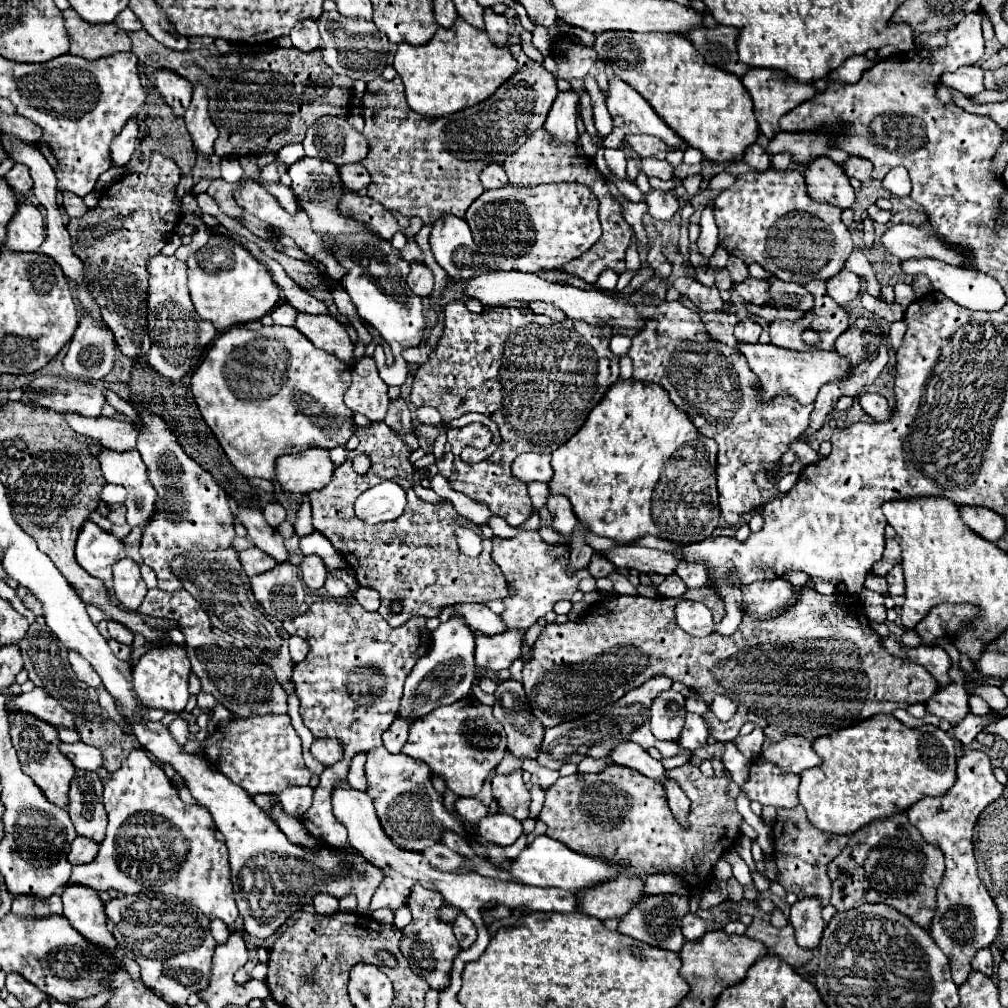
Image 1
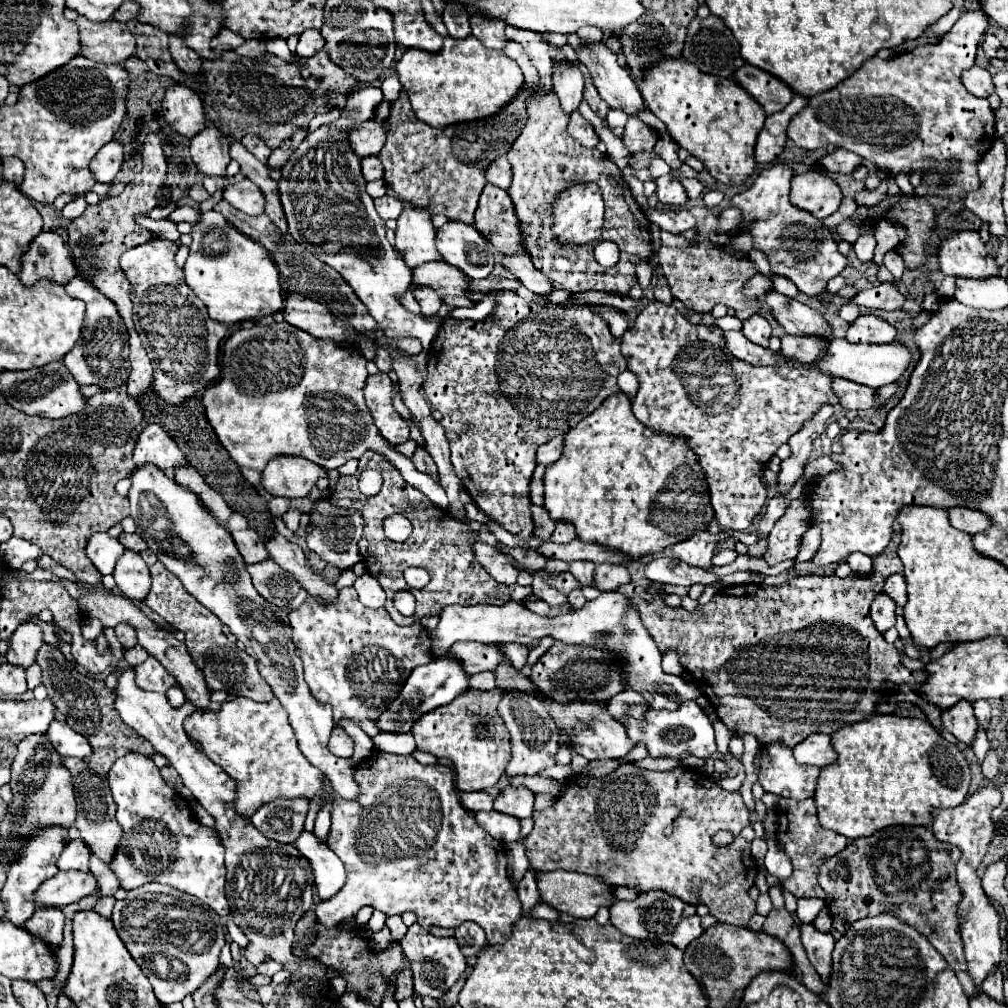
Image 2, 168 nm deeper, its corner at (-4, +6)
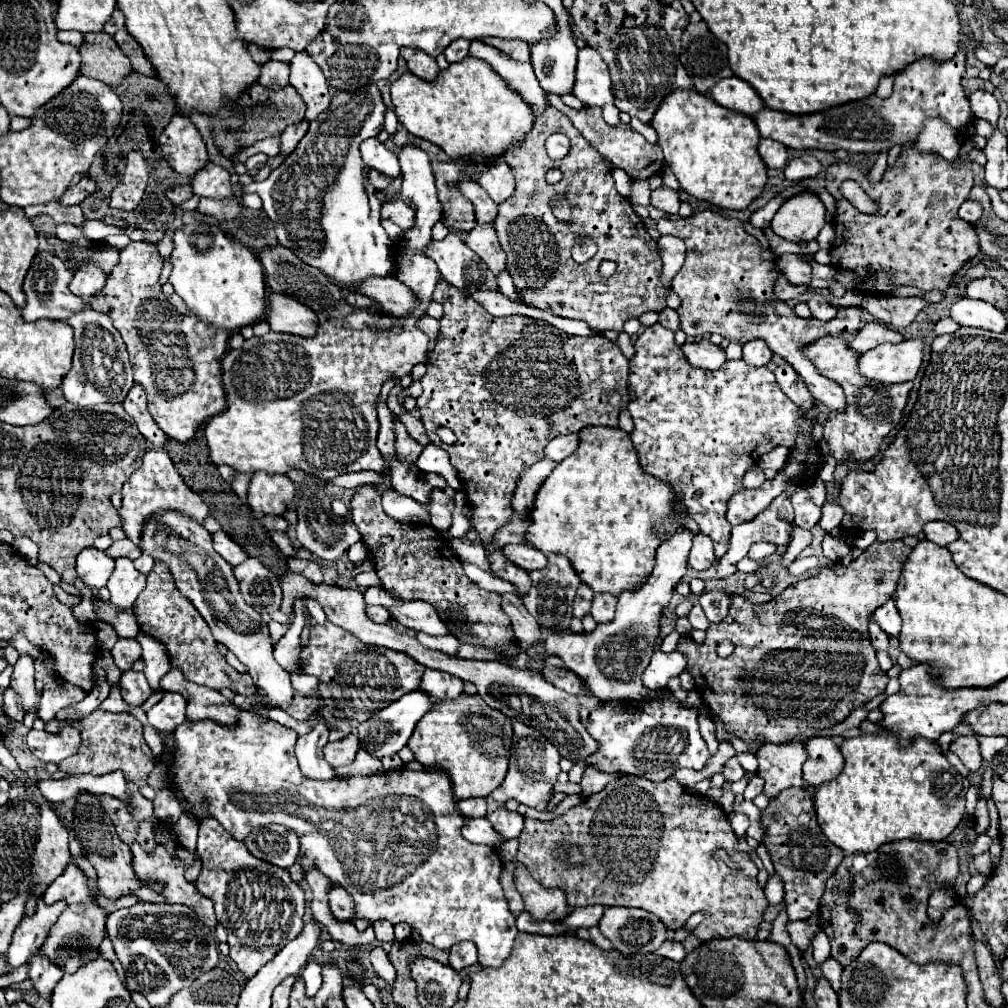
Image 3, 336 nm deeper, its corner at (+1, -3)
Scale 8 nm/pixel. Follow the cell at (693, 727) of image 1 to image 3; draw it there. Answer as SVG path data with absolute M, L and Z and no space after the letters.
M644 698L644 700L608 700L600 702L598 708L580 708L580 722L586 726L588 734L598 742L598 750L584 758L586 766L594 766L600 772L614 774L634 774L654 780L654 772L658 778L670 778L678 768L702 770L710 752L706 748L704 738L698 732L698 710L682 706L676 698Z

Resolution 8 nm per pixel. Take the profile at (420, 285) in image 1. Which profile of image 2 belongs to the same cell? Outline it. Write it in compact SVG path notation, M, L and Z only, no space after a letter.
M415 287L413 289L413 295L415 295L417 303L421 305L421 311L423 311L425 317L427 315L435 315L439 311L441 297L437 295L435 289L431 289L431 287Z

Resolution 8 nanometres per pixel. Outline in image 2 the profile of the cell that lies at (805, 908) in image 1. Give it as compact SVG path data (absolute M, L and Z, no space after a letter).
M801 923L799 929L801 929L801 941L803 941L803 947L809 955L809 961L813 963L817 973L823 977L823 983L827 983L831 953L835 947L833 935L815 929L813 923Z

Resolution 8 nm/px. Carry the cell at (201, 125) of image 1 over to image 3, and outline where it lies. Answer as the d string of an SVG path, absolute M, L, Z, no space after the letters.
M206 164L194 178L192 178L192 188L196 196L212 198L212 200L224 200L232 198L232 182L230 182L230 172L218 164Z

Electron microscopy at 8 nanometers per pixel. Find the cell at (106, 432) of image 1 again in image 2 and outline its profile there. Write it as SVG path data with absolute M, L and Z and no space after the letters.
M149 423L139 433L135 451L133 451L135 465L153 463L161 471L173 471L177 465L185 465L185 457L175 445L175 441L163 431L161 425Z

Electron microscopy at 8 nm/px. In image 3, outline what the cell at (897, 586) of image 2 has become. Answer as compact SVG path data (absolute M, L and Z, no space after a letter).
M890 600L888 604L882 604L876 612L874 612L874 620L880 628L884 628L884 632L888 636L898 636L900 634L900 616L896 612L894 600Z

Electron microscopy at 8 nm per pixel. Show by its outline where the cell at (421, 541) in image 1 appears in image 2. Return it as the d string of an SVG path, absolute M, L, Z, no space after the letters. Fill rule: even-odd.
M365 451L365 455L361 455L361 459L359 459L357 473L349 475L349 477L345 477L345 475L339 477L337 487L331 493L329 501L343 509L361 511L361 515L365 517L365 529L357 543L359 555L363 557L361 563L365 565L367 573L371 573L385 589L385 593L387 593L385 609L397 625L409 625L409 623L421 621L425 615L439 615L445 605L455 605L455 603L459 603L459 605L477 605L477 603L501 605L511 599L507 585L493 581L489 577L489 573L485 571L485 567L481 567L481 563L475 561L473 547L467 547L467 537L463 539L463 535L473 529L469 525L463 525L461 521L453 519L445 509L435 507L427 495L423 495L421 491L417 491L415 487L405 483L403 475L397 471L397 467L391 461L387 461L383 455L379 455L375 451ZM365 469L377 469L383 475L383 487L375 497L365 497L359 491L357 481ZM393 513L403 513L413 523L413 535L409 535L409 539L403 543L395 543L395 541L387 539L385 533L379 531L379 521L383 521L387 515L393 515ZM409 567L421 567L421 569L429 571L429 575L431 575L429 585L423 589L409 587L407 581L403 579L403 571ZM399 589L411 591L417 599L417 609L411 617L403 617L393 607L393 595Z

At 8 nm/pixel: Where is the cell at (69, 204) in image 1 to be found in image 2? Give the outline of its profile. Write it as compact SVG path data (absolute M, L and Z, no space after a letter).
M81 195L81 197L75 197L71 203L67 203L67 205L63 207L63 215L65 215L67 219L75 219L75 217L79 217L85 209L87 209L87 201L85 201L85 197Z

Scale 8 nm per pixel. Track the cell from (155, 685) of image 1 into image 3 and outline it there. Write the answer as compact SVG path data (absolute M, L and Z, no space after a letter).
M124 672L122 678L120 678L120 692L122 692L122 698L130 704L130 706L140 706L148 700L148 696L152 694L148 682L146 682L146 676L142 672Z

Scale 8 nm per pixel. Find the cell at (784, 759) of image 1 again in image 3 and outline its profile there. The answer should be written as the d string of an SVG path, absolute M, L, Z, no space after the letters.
M810 738L806 746L808 760L804 762L802 776L810 786L822 786L842 772L844 758L834 738Z

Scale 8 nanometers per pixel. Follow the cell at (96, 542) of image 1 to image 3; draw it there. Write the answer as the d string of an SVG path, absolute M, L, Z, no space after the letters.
M90 546L84 552L80 552L78 562L76 562L76 570L78 570L78 578L86 586L104 588L112 570L114 570L114 560L108 558L104 552Z

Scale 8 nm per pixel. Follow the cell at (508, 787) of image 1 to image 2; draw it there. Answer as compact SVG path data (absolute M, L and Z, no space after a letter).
M509 785L497 795L493 809L499 813L507 813L517 819L523 819L523 817L531 817L533 813L533 799L535 799L535 793L529 791L525 785L521 787Z

